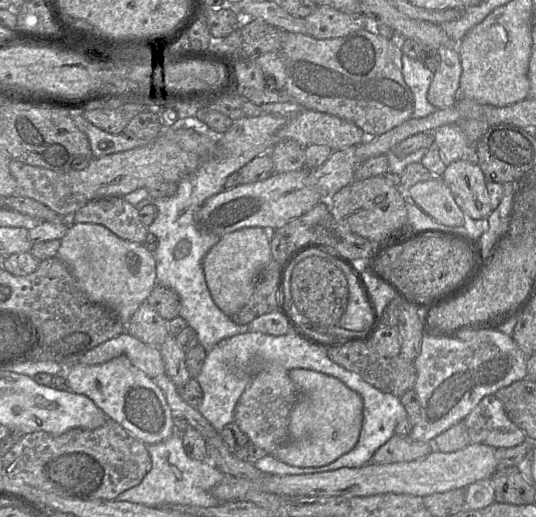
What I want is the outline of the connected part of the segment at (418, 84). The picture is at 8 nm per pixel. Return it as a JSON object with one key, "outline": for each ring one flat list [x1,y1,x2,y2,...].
{"outline":[[402,55,402,75,414,98,413,118,426,117,436,111,428,101,428,90,433,73,420,61]]}

